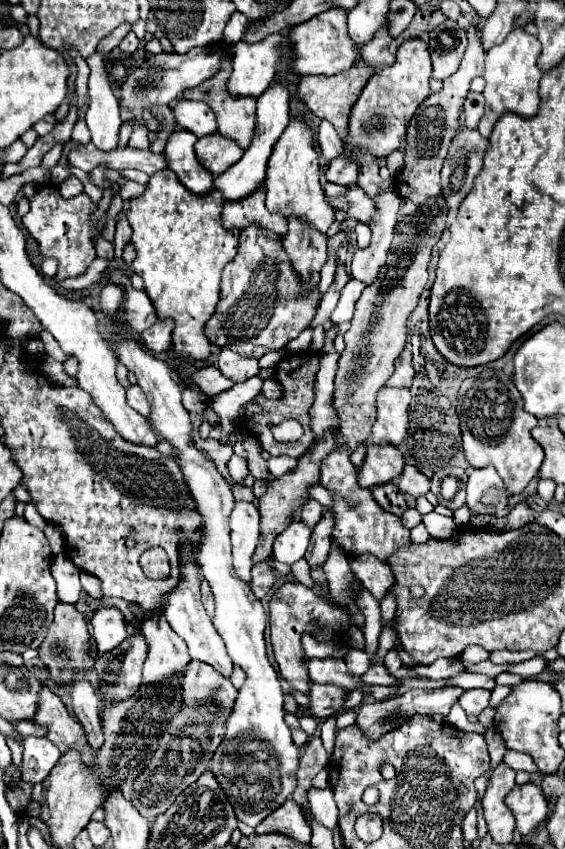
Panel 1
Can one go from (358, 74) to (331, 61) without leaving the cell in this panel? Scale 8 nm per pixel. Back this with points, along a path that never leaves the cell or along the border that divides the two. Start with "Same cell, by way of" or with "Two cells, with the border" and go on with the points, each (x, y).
Two cells, with the border (302, 76), (331, 76), (337, 73), (342, 73), (348, 71), (356, 62), (360, 60)

